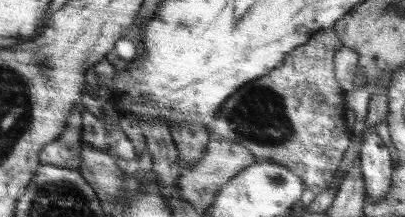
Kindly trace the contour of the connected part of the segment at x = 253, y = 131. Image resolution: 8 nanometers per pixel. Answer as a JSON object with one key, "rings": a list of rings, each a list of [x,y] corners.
{"rings":[[[326,28],[325,30],[326,33],[320,33],[318,31],[318,37],[314,37],[314,41],[308,41],[306,44],[294,48],[294,53],[290,53],[290,57],[285,58],[286,65],[279,66],[270,72],[269,75],[249,81],[238,88],[218,110],[215,120],[206,123],[206,129],[209,129],[210,139],[233,141],[250,150],[254,154],[254,157],[257,157],[258,161],[268,160],[278,162],[280,165],[285,165],[305,181],[307,189],[310,189],[314,195],[320,195],[326,191],[326,188],[328,188],[330,184],[330,177],[335,175],[336,167],[338,167],[338,163],[340,163],[342,157],[344,157],[344,151],[350,147],[350,133],[348,133],[348,129],[346,129],[346,125],[344,125],[344,121],[342,121],[342,119],[344,119],[344,91],[342,91],[341,85],[338,85],[336,78],[336,53],[344,45],[335,29]]]}

